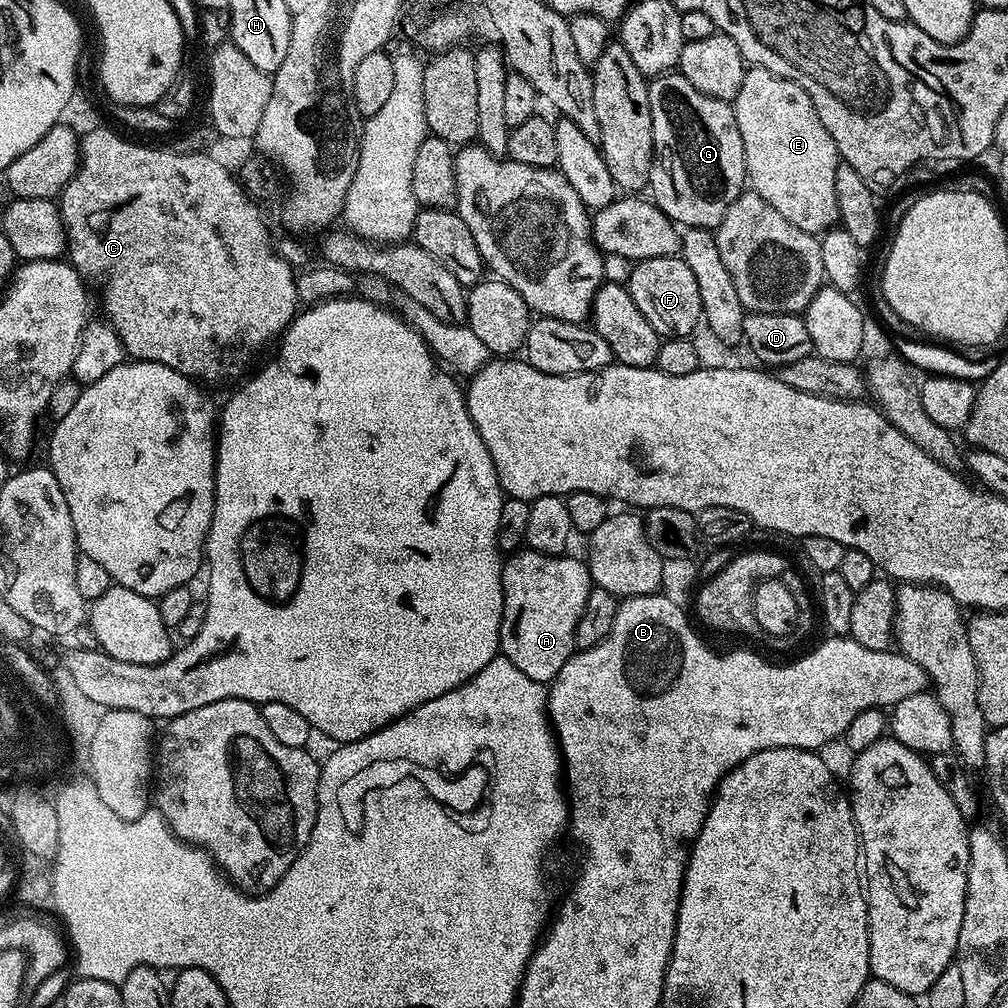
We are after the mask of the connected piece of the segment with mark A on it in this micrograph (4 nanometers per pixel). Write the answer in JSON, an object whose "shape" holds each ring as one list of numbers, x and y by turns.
{"shape":[[517,550,503,561,502,590,504,591,504,609,500,623,500,652,526,678,534,678,534,682,547,685,566,666,566,662,577,651,574,630,578,626,578,618,582,618,582,606,586,606,586,598,594,587,592,575,588,572,587,563,583,559,575,560,572,554,563,556,547,556,531,550]]}

